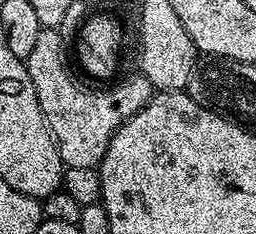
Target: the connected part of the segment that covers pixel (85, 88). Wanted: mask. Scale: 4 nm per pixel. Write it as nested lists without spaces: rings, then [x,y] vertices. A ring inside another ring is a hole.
[[[42,28],[31,54],[24,60],[25,69],[27,74],[31,74],[31,86],[35,86],[39,110],[43,110],[62,164],[66,168],[97,168],[103,154],[107,154],[107,146],[113,135],[155,95],[155,89],[153,83],[140,74],[129,76],[118,84],[113,82],[108,86],[92,88],[93,84],[80,75],[72,76],[75,68],[71,63],[71,48],[65,44],[68,44],[66,37],[58,29]]]

